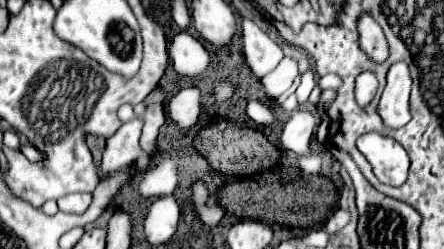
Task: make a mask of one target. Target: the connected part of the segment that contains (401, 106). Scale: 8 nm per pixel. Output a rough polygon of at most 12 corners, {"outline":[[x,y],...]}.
{"outline":[[395,63],[377,106],[384,124],[399,129],[409,115],[411,77]]}

